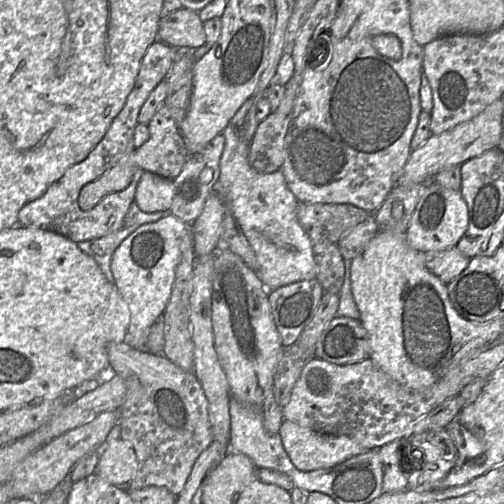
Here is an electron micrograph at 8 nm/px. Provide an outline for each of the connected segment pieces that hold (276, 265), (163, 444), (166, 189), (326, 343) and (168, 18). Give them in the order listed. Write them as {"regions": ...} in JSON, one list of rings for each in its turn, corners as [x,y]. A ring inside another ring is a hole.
{"regions":[[[[248,98],[234,114],[223,131],[225,146],[220,159],[220,177],[217,194],[233,213],[259,264],[258,276],[268,291],[317,276],[312,243],[297,217],[299,201],[287,186],[282,170],[261,173],[249,162],[250,143],[243,140],[239,131],[253,104]]],[[[111,342],[107,346],[110,371],[123,378],[126,396],[119,410],[120,437],[130,442],[137,457],[137,469],[128,490],[156,486],[168,489],[178,496],[183,490],[192,467],[200,454],[213,441],[208,420],[207,399],[192,371],[184,371],[162,354],[135,349],[126,342]]],[[[144,170],[135,193],[135,202],[143,212],[170,211],[174,196],[173,180]]],[[[336,316],[322,332],[316,344],[315,357],[336,365],[368,359],[367,331],[359,320]]],[[[181,8],[160,18],[158,40],[171,47],[198,48],[206,43],[204,22],[198,12]]]]}

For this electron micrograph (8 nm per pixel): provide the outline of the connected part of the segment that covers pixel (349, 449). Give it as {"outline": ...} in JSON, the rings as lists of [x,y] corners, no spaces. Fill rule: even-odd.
{"outline":[[[283,420],[281,423],[279,435],[290,461],[298,470],[303,472],[333,467],[368,450],[347,436],[333,436],[318,433],[288,420]]]}

